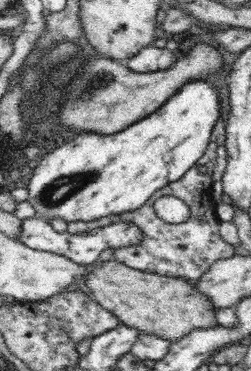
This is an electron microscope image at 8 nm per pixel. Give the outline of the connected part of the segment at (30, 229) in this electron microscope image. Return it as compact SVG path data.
M27 218L22 221L21 232L17 234L17 240L29 248L41 251L50 251L79 264L92 265L98 263L99 255L106 249L115 249L118 247L132 246L139 243L142 238L141 229L135 224L126 224L125 221L119 221L119 224L105 224L100 229L91 231L90 233L81 233L73 235L69 232L56 232L48 220L43 218Z

